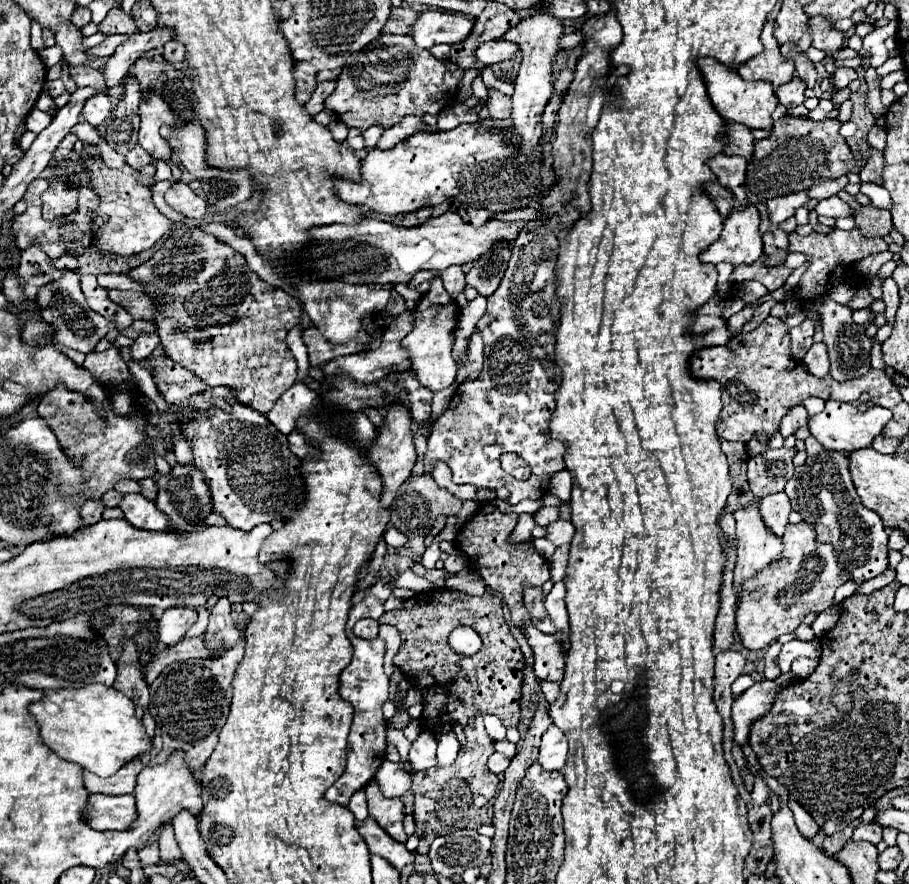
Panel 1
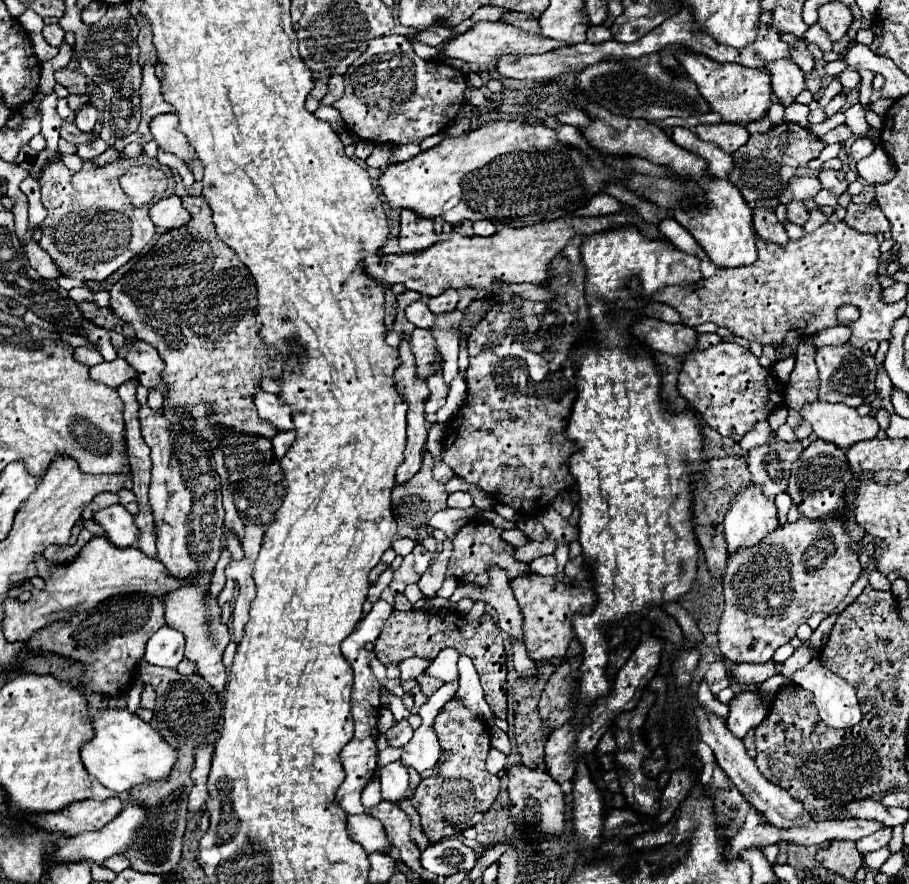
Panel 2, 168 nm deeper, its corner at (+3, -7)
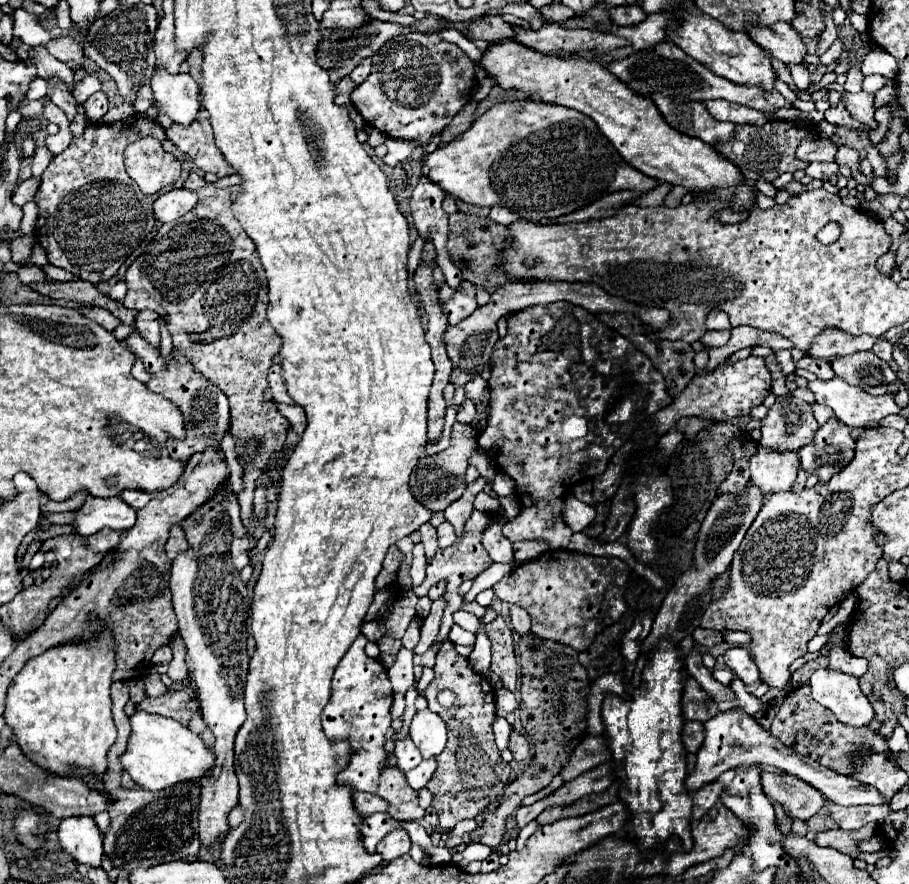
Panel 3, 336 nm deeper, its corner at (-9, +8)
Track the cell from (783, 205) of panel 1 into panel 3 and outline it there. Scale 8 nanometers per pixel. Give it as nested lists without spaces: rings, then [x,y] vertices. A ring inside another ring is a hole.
[[[812,138],[812,140],[802,140],[800,148],[796,150],[796,156],[800,160],[808,160],[808,162],[834,162],[834,154],[836,154],[838,146],[834,142],[830,142],[828,138]]]

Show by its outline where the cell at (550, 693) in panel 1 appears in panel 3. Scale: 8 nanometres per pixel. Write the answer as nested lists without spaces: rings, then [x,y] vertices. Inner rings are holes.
[[[510,606],[510,620],[514,630],[524,636],[530,632],[530,616],[520,608],[520,606]]]

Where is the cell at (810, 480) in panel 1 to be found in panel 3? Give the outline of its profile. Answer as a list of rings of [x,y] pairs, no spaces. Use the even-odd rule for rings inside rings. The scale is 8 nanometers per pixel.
[[[830,418],[822,424],[812,438],[812,444],[806,444],[798,450],[800,464],[808,474],[816,474],[820,482],[828,482],[854,458],[854,440],[850,428],[840,424],[840,420]]]

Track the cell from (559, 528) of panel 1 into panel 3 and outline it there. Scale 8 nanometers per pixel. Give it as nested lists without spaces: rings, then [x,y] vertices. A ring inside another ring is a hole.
[[[516,542],[514,544],[514,562],[524,564],[524,562],[544,554],[546,550],[550,550],[550,548],[544,542]]]

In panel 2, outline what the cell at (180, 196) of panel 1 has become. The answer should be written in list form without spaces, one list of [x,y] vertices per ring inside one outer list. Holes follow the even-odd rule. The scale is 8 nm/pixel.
[[[170,195],[150,207],[150,219],[156,227],[178,229],[178,227],[184,227],[184,223],[188,223],[188,219],[192,217],[182,207],[182,199],[178,195]]]

